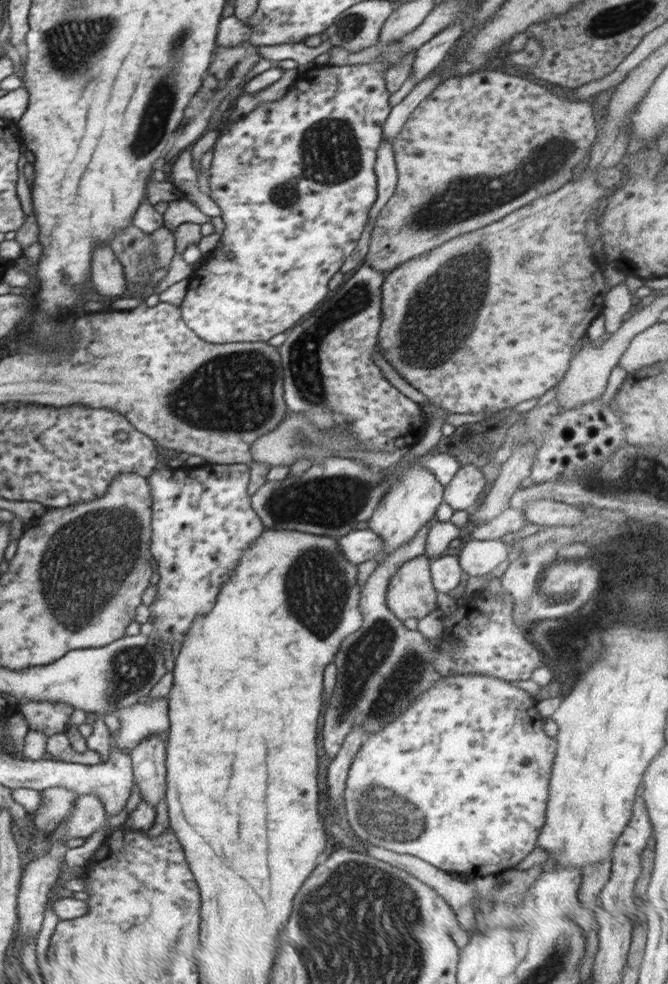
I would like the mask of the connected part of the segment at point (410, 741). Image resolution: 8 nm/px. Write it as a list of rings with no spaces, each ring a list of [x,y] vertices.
[[[453,674],[437,680],[428,690],[423,690],[412,702],[412,706],[406,712],[402,712],[402,716],[398,716],[392,724],[383,726],[376,734],[372,732],[374,738],[364,738],[362,748],[356,754],[356,760],[350,765],[343,796],[347,820],[352,831],[360,840],[370,840],[370,844],[378,844],[378,848],[386,848],[398,854],[412,854],[430,862],[439,870],[454,872],[456,875],[462,872],[471,879],[514,868],[537,847],[537,838],[545,823],[548,780],[556,752],[557,740],[546,736],[542,730],[547,718],[540,714],[537,703],[534,696],[518,688],[513,681],[500,680],[487,674]]]

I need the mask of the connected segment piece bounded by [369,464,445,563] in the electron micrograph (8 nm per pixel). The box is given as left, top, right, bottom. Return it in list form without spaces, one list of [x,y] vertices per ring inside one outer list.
[[[416,464],[405,468],[399,480],[390,487],[390,490],[383,495],[380,504],[377,504],[372,517],[369,519],[369,528],[372,529],[383,540],[383,549],[376,556],[377,562],[383,560],[393,550],[405,546],[413,540],[421,528],[430,523],[430,519],[437,513],[437,507],[443,500],[443,484],[436,480],[429,468]]]

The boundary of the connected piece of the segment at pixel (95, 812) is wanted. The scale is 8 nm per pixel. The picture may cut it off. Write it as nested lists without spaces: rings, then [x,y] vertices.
[[[81,794],[75,799],[71,817],[63,827],[57,827],[51,840],[54,841],[60,836],[65,841],[71,838],[87,838],[100,829],[104,829],[105,836],[108,836],[116,830],[116,827],[110,828],[106,818],[104,803],[97,794]]]

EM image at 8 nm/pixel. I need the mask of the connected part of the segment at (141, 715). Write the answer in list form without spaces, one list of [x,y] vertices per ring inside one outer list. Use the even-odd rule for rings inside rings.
[[[148,697],[139,699],[136,704],[123,708],[116,712],[116,716],[120,722],[120,735],[116,739],[118,748],[125,753],[130,752],[143,738],[150,735],[162,735],[166,738],[169,730],[169,706],[166,697],[152,699],[147,702]]]

